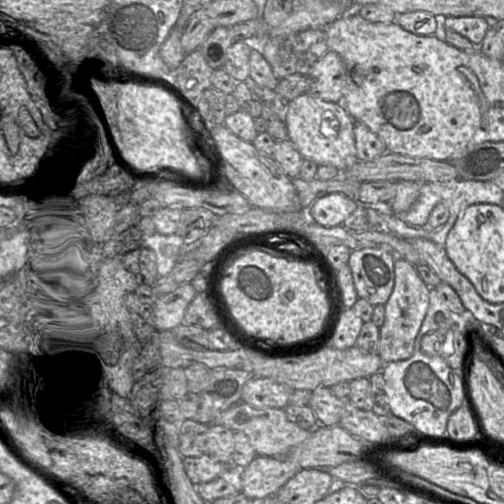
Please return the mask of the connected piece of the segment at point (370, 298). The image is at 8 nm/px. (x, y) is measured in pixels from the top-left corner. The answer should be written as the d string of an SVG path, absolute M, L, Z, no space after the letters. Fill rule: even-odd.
M377 248L351 251L348 267L359 298L373 306L384 305L394 287L396 256Z

